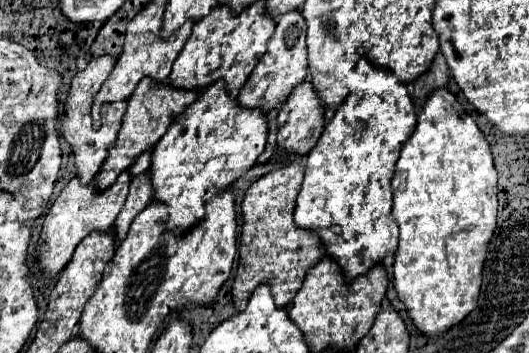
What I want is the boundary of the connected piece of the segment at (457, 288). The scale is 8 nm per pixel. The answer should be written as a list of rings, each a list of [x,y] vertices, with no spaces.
[[[437,89],[425,101],[417,117],[417,127],[401,149],[393,177],[393,201],[393,215],[399,225],[399,249],[393,265],[397,297],[421,335],[443,335],[443,331],[459,325],[477,307],[483,263],[491,235],[497,227],[497,171],[493,167],[489,143],[477,123],[447,89]]]

